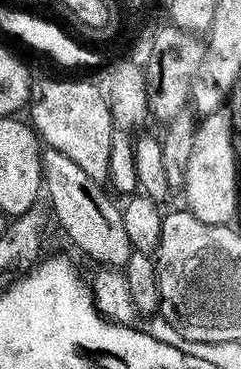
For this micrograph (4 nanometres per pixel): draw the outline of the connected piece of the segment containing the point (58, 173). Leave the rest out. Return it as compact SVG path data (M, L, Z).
M46 146L41 153L41 178L44 194L49 194L49 203L66 237L83 254L95 259L96 264L124 268L134 249L130 245L130 237L121 216L122 208L113 204L114 196L71 161L66 153L50 146Z

